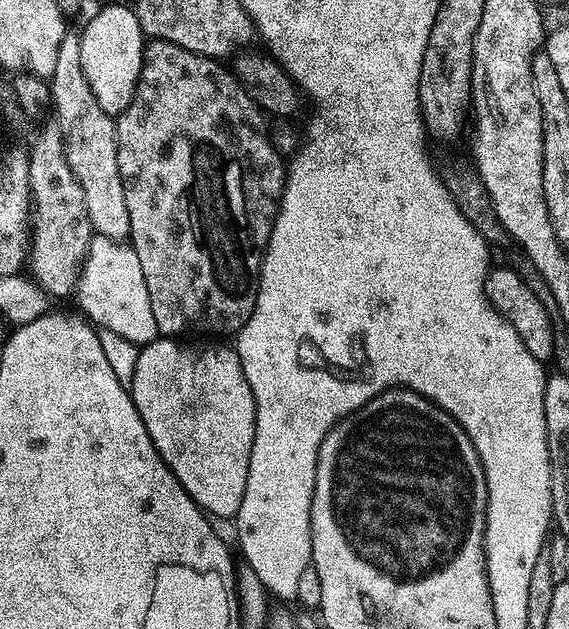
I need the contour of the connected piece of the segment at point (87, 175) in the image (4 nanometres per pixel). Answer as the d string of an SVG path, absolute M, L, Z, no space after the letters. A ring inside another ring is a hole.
M66 32L55 52L55 72L48 79L51 102L57 105L55 121L65 138L65 155L75 180L83 188L83 200L87 200L87 216L94 231L108 238L125 240L129 237L127 200L123 200L123 180L119 176L117 155L117 124L114 115L103 112L95 104L91 84L83 76L83 64L79 53L80 33Z

